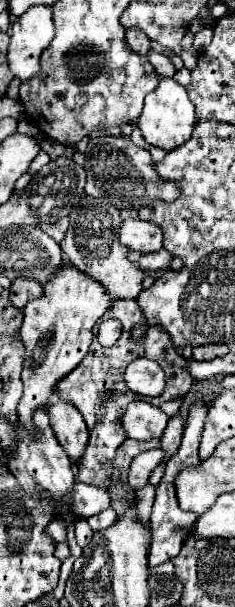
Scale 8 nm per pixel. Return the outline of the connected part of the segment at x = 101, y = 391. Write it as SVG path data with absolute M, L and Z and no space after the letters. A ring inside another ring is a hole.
M117 301L117 319L123 323L121 339L113 347L101 347L99 341L93 341L89 347L89 353L85 355L81 365L77 369L73 369L69 373L69 377L63 377L61 385L57 385L59 399L73 403L81 411L81 415L87 423L87 429L89 429L87 449L77 463L77 479L81 483L89 483L89 485L97 485L97 487L109 487L115 451L127 439L125 431L121 429L121 413L125 413L125 405L129 405L129 401L133 401L133 399L147 399L153 405L161 405L169 399L185 395L193 385L193 379L189 377L189 373L185 373L187 359L181 357L179 353L175 353L173 343L165 337L165 333L161 333L161 329L147 327L147 331L141 339L131 337L129 323L145 323L145 317L141 317L141 309L135 301ZM129 303L131 303L131 307L129 307ZM139 357L153 359L163 367L165 377L167 377L167 387L159 397L153 397L153 399L141 397L141 395L131 393L125 387L125 379L123 379L125 367Z

